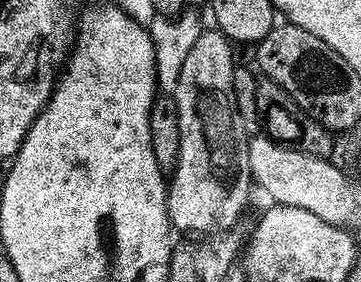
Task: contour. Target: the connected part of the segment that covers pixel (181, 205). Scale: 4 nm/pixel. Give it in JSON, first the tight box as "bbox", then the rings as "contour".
{"bbox":[168,29,254,236],"contour":[[[201,29],[194,46],[183,61],[174,93],[178,108],[178,156],[176,168],[171,171],[168,187],[168,220],[173,231],[184,236],[212,236],[227,231],[240,218],[248,202],[248,189],[254,183],[248,163],[249,135],[238,116],[238,104],[234,100],[234,72],[231,60],[233,43],[218,29]]]}

